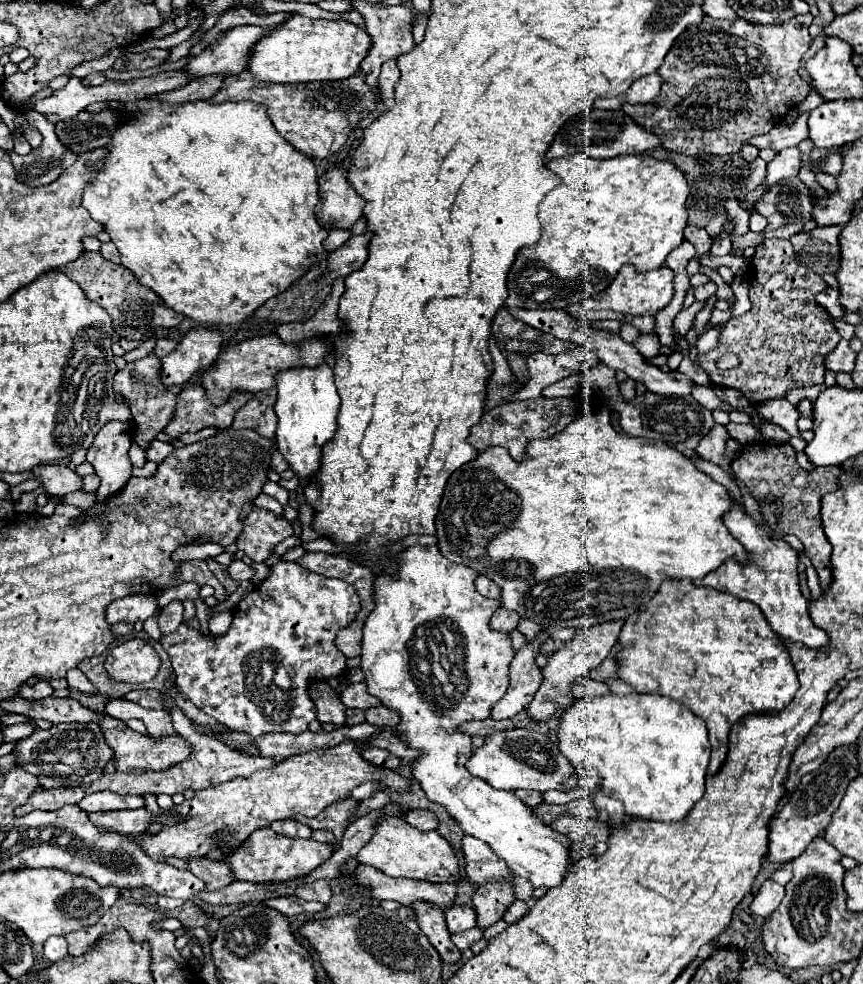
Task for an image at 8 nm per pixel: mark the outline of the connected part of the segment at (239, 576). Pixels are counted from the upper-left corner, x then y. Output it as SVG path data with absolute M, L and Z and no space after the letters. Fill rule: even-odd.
M233 561L229 565L229 575L237 581L251 581L255 577L255 571L253 571L253 567L245 565L243 561Z

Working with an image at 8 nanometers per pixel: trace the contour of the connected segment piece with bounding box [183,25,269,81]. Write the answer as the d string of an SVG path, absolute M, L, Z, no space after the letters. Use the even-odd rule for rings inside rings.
M255 25L233 27L221 41L205 49L201 55L191 57L183 71L191 81L205 75L237 75L245 71L245 55L249 53L249 43L255 43L261 31L269 29Z

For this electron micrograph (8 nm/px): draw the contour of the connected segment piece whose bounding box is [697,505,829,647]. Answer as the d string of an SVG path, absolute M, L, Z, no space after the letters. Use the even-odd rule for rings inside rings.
M733 505L733 509L725 515L723 521L727 523L729 533L731 533L739 543L743 543L745 549L751 553L751 561L749 561L747 567L741 567L737 561L729 559L729 561L725 561L717 571L705 575L705 577L701 579L701 583L697 583L697 585L713 587L713 589L717 589L717 591L731 593L731 595L735 595L735 597L739 597L739 599L745 599L745 601L755 603L755 605L763 611L763 615L765 615L765 619L769 621L769 625L773 627L773 631L779 633L779 635L785 637L785 639L799 641L799 643L803 643L803 645L807 645L807 647L827 647L827 645L829 645L829 635L813 623L813 619L811 619L811 615L809 615L809 601L803 597L803 593L801 593L801 589L799 589L797 553L795 553L785 541L777 539L773 533L765 531L763 527L759 527L759 525L745 513L745 509L739 507L739 505Z

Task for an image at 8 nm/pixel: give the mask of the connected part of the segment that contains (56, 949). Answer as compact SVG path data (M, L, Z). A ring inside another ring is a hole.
M49 937L47 943L45 943L45 957L49 961L59 961L59 959L65 959L69 953L67 953L67 941L65 937Z

